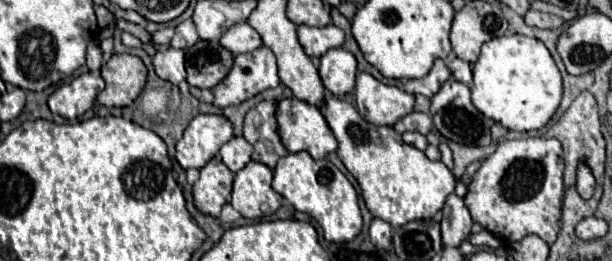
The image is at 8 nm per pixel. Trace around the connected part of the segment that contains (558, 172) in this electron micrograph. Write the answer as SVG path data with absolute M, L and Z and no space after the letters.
M520 138L500 142L496 152L476 170L468 186L464 202L472 220L506 242L516 242L528 234L536 234L552 244L560 230L564 194L564 162L560 154L562 146L556 138Z

